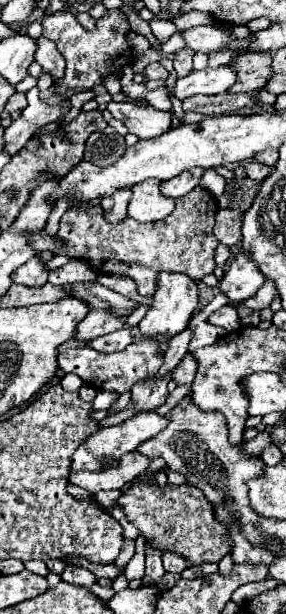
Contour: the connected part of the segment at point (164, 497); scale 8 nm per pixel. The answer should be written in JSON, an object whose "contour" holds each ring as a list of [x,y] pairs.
{"contour":[[[134,484],[118,500],[126,518],[152,542],[158,550],[174,550],[188,558],[190,564],[200,566],[204,562],[220,562],[232,554],[232,544],[226,528],[216,520],[212,504],[194,486],[158,486],[158,484]]]}

